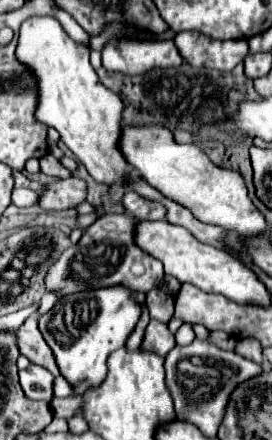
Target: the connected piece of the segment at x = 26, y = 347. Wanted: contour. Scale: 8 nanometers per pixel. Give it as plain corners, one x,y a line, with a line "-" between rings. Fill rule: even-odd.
32,314
28,318
28,322
24,322
24,326
20,326
16,330
18,334
18,342
20,342
20,350
24,356
30,358
30,362
34,364
44,364
52,370
54,376
60,376
60,370
56,366
56,358
52,354
52,350
48,348
46,340
42,338
40,330
38,330
38,316

